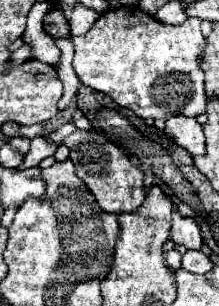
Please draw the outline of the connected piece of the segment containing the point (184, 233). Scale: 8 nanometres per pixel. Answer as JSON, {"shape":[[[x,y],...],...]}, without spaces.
{"shape":[[[176,208],[172,214],[170,238],[188,250],[200,250],[202,248],[202,236],[200,236],[200,228],[196,226],[196,220],[194,218],[182,218]]]}

